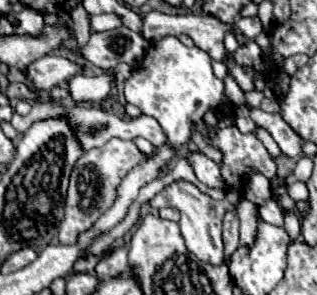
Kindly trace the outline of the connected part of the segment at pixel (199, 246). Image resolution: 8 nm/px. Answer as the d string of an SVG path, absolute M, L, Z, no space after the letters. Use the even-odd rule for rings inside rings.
M179 180L175 184L165 186L153 200L153 208L163 208L163 206L173 206L181 212L181 234L185 238L185 246L189 252L193 252L199 260L221 264L223 262L223 240L222 240L222 223L225 212L235 210L241 199L244 197L243 192L226 192L223 200L213 200L211 196L203 194L195 184Z

